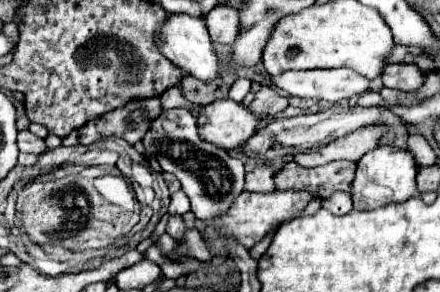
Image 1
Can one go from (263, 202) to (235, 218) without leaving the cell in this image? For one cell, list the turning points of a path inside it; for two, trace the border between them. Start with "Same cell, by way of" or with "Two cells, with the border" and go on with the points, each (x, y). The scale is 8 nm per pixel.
Same cell, by way of (249, 210)

